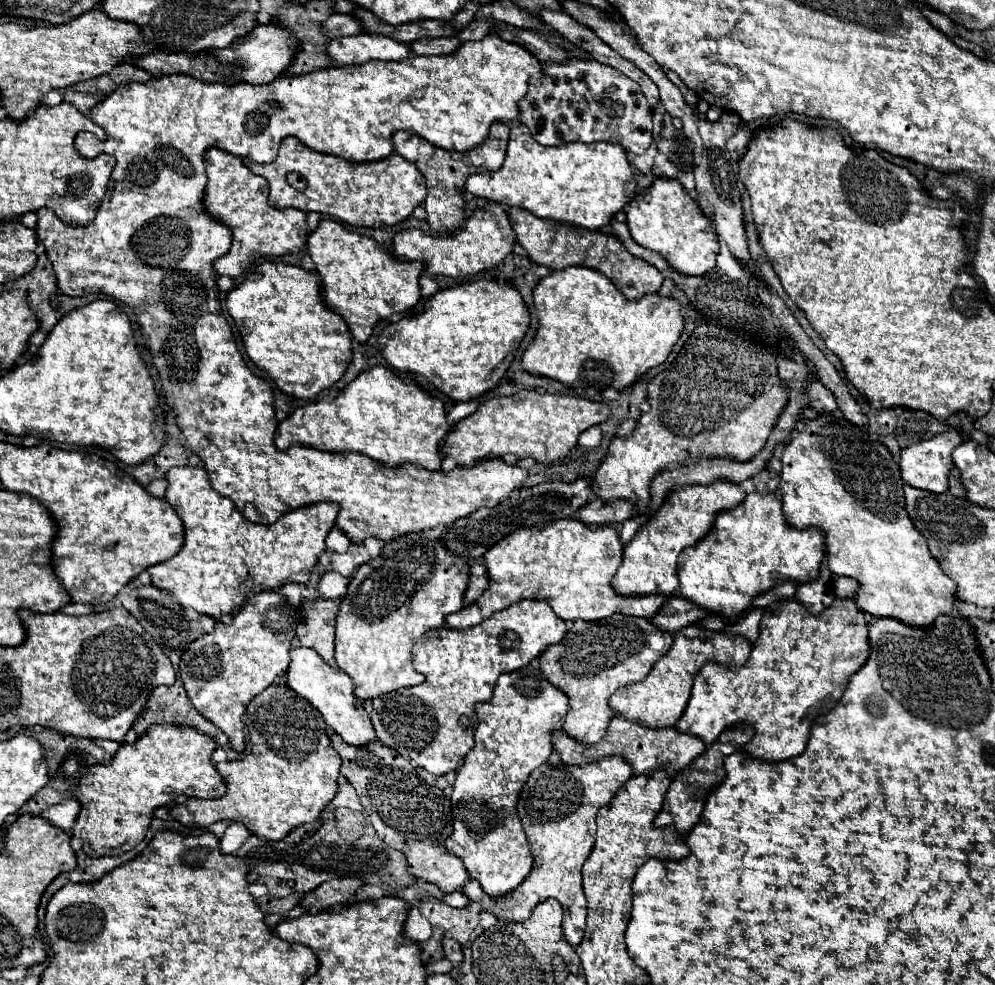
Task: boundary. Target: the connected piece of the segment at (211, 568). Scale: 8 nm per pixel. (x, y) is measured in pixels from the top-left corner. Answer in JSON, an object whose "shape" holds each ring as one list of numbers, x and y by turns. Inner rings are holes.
{"shape":[[201,466,171,468,165,478,169,482,165,500,173,504,177,516,183,520,185,542,173,558,147,568,147,572,151,574,153,586,157,586,159,590,167,590,183,608,193,608,195,612,213,616,215,620,219,620,223,614,231,614,235,606,243,604,243,600,257,590,277,590,289,582,307,582,319,554,325,550,325,536,333,528,335,516,339,512,339,506,335,502,317,502,311,506,295,508,269,526,253,524,241,516,241,512,229,498,211,488,207,472]]}

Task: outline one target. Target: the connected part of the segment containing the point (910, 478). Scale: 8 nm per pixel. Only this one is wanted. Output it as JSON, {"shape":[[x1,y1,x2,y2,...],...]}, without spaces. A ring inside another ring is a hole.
{"shape":[[951,428,943,434,937,434,929,440,921,440,921,442,915,442,907,448,901,450,901,462,899,462,899,468,901,468,901,476,907,484,911,484,913,488,921,488,921,490,929,490,929,492,947,492,947,478,949,478,949,468,953,464,951,460,951,452,965,440,965,436,961,434,959,428]]}

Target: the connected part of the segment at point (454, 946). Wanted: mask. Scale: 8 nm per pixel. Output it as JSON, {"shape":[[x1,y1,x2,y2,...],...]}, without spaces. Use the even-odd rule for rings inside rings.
{"shape":[[445,936,443,938,443,950,445,950,445,958,449,958,453,962,453,966,457,966,461,962,463,954,461,954,461,944,457,940]]}

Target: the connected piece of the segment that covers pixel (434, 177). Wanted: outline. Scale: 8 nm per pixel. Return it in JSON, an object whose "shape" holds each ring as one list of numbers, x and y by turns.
{"shape":[[495,122,489,130,489,136,479,146,475,146,473,150,467,150,467,152,443,150,443,148,431,146,427,140,419,138,415,132,401,130,401,132,393,134,395,152,401,154,405,160,413,162,427,180,427,198,425,198,423,206,427,210,427,222,435,232,453,232,463,224,463,220,465,220,465,214,463,214,463,208,465,208,463,184,465,184,465,180,477,172,499,170,505,160,507,140,509,140,509,124,503,124,503,122]]}

